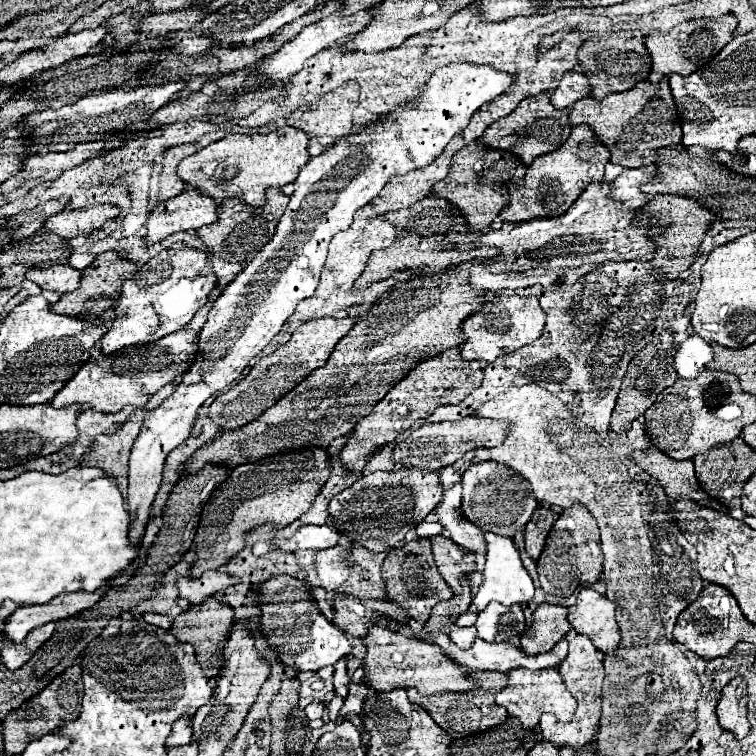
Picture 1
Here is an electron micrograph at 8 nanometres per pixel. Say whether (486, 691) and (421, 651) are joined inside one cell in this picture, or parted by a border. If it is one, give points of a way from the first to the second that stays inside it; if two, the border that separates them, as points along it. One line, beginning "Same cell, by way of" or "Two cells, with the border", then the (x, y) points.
Two cells, with the border (407, 690), (414, 688), (421, 696), (432, 696), (443, 692), (466, 692), (477, 687), (477, 682), (475, 682), (473, 677)

